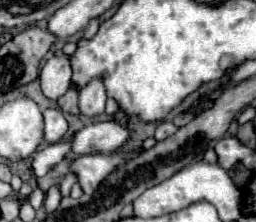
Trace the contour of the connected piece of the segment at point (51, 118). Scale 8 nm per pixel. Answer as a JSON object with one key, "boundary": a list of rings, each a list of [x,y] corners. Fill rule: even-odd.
{"boundary":[[[44,110],[44,140],[54,144],[54,142],[60,142],[68,130],[68,124],[66,124],[66,118],[62,116],[60,110]]]}

